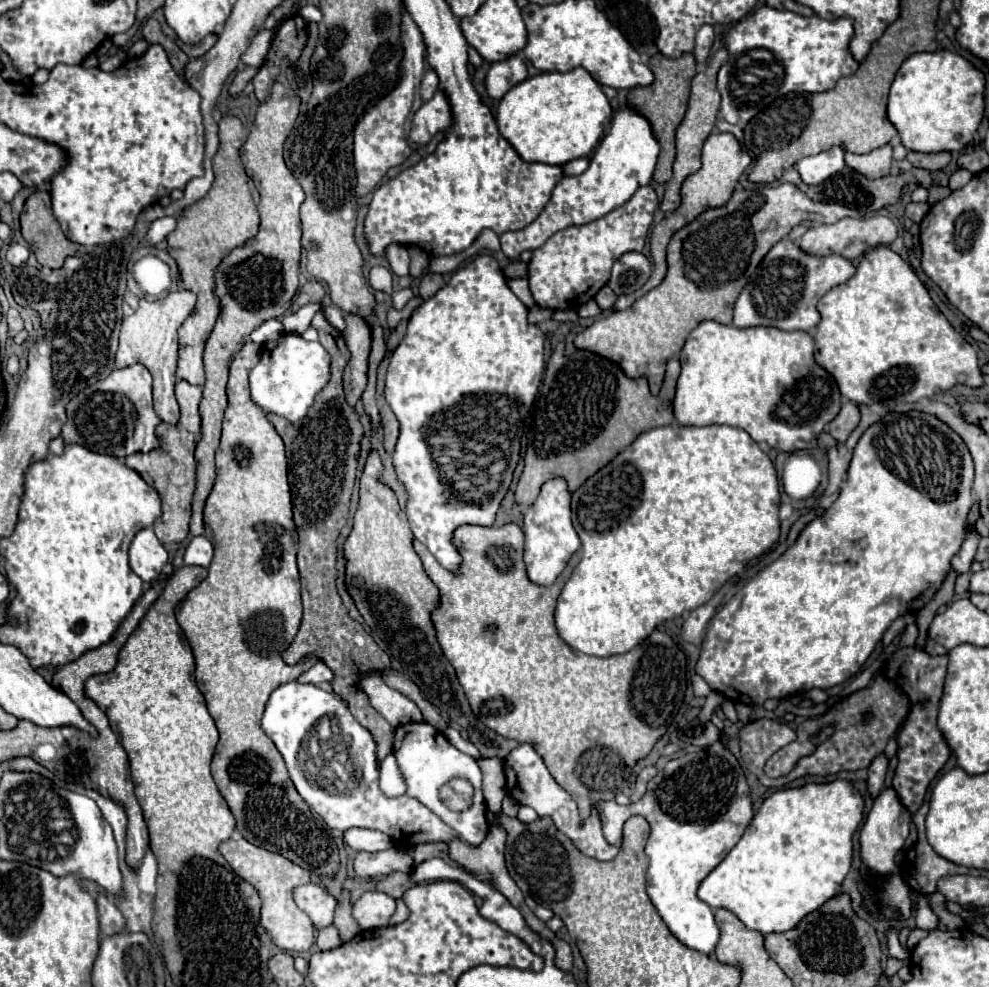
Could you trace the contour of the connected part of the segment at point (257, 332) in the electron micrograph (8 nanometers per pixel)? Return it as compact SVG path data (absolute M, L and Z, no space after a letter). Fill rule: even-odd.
M270 319L270 321L262 323L258 329L254 329L252 335L250 335L250 339L254 343L260 343L262 345L262 343L268 343L268 341L276 341L282 333L284 333L282 323L278 319Z

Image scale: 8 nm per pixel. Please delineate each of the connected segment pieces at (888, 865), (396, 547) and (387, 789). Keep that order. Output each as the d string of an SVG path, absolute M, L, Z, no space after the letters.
M884 789L878 799L874 799L874 807L866 817L866 823L860 831L860 859L872 875L892 875L892 871L900 873L896 863L896 853L904 847L910 829L910 813L896 797L894 789Z
M372 449L360 477L360 501L354 515L354 527L344 541L346 587L350 587L350 595L368 627L368 633L384 649L388 647L388 653L398 667L396 671L400 671L402 665L404 675L420 687L424 697L440 711L446 711L450 719L470 733L470 741L478 747L482 757L506 759L520 743L504 739L484 727L470 711L454 667L442 655L430 621L430 613L438 605L438 589L424 573L422 561L412 547L414 535L410 531L408 517L400 507L396 493L382 481L382 471L382 459L378 451Z
M388 753L384 757L384 763L380 765L380 789L388 797L398 797L406 793L404 779L400 779L400 767L396 767L396 757Z

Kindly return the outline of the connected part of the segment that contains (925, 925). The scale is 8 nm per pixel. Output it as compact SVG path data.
M926 897L918 899L918 913L916 913L916 927L924 931L934 931L938 927L938 917L934 911L928 907Z

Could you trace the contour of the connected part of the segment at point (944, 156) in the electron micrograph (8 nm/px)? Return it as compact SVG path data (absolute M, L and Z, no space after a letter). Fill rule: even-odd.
M910 151L906 159L914 167L936 171L936 169L944 169L950 163L950 153L946 153L946 151L942 151L942 153L914 153L914 151Z

